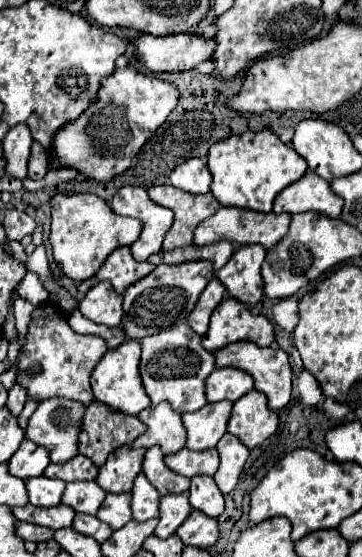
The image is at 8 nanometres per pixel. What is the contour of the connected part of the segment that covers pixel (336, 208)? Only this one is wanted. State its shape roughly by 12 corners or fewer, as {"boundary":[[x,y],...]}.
{"boundary":[[313,172],[277,194],[273,212],[337,218],[343,200]]}

